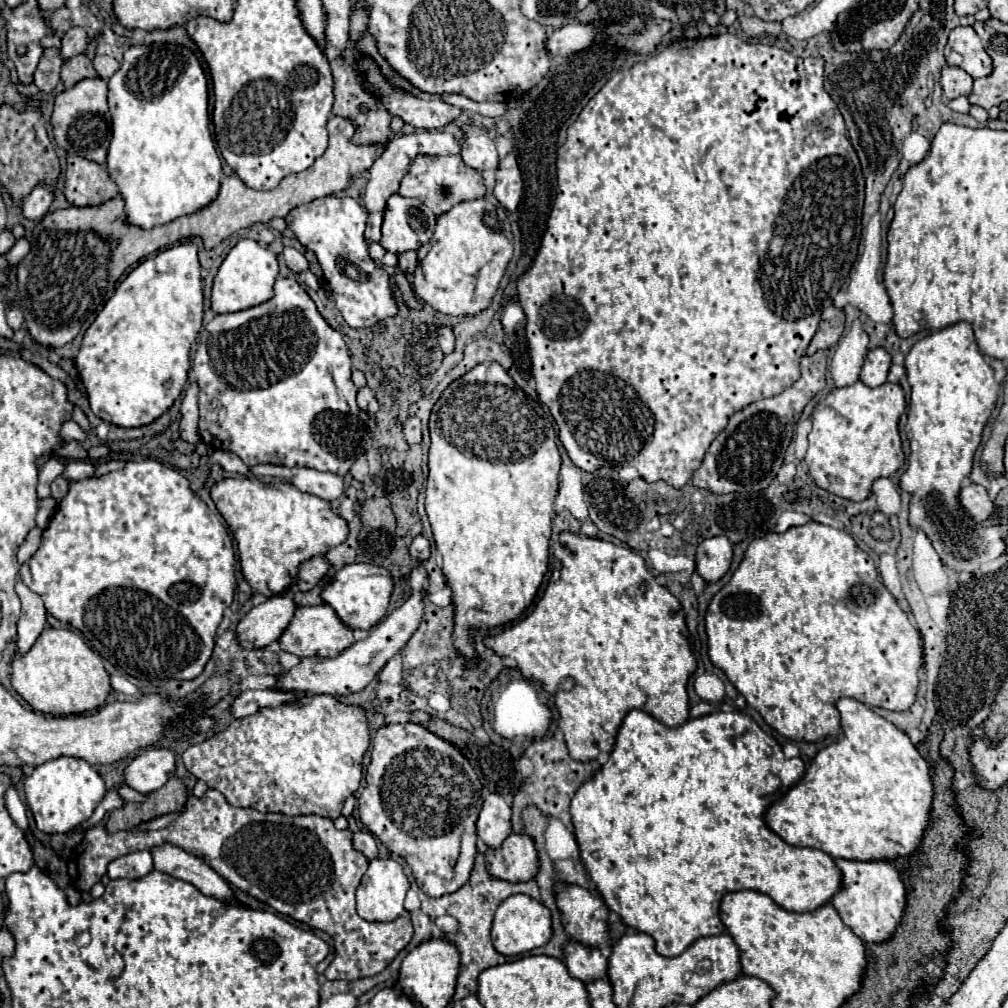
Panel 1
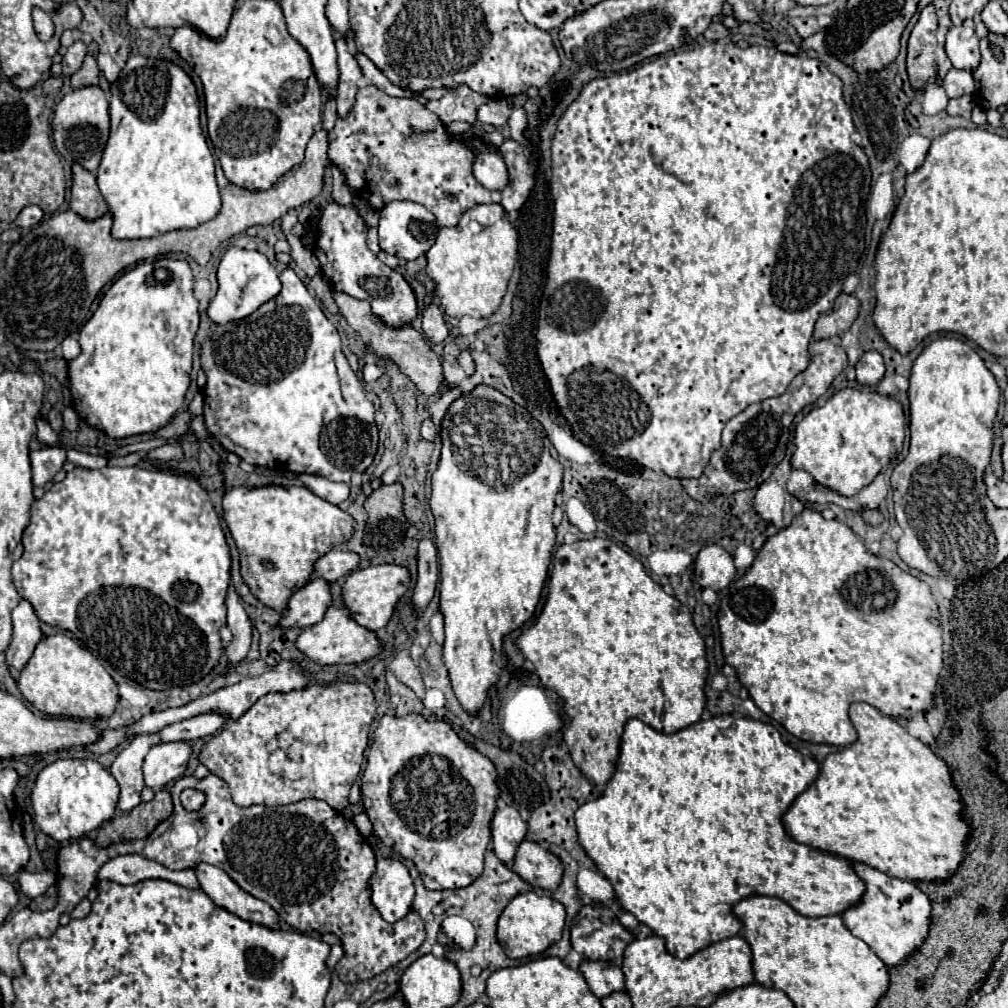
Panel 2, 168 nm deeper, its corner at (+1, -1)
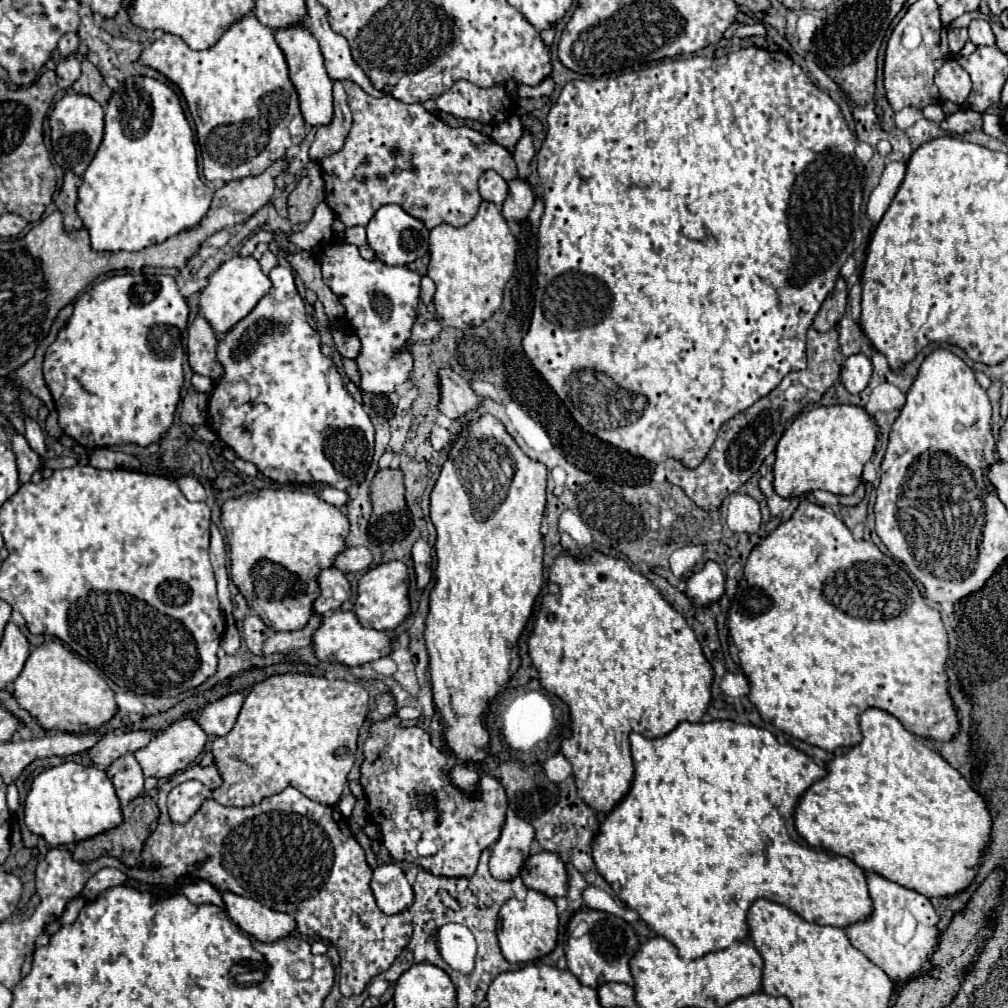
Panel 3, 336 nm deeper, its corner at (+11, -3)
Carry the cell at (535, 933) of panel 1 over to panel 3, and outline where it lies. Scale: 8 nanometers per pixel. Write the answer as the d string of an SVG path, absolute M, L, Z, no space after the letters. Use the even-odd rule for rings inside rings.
M529 889L527 897L523 901L517 901L515 897L509 899L501 911L499 911L499 943L505 959L509 963L529 963L543 959L549 955L555 945L557 945L557 927L559 927L559 917L557 917L557 907L555 901L539 891Z

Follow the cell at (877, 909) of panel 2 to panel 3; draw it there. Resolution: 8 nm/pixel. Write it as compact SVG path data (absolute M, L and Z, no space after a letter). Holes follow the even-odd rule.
M865 873L869 895L873 899L873 913L869 921L849 925L845 929L849 941L877 967L881 967L893 981L911 981L925 977L931 969L931 955L939 947L941 933L937 929L939 915L933 909L929 897L905 889L877 873Z

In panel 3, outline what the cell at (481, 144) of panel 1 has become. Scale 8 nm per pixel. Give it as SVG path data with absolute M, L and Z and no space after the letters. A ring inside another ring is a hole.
M485 171L479 177L479 191L485 201L491 201L495 205L503 205L503 201L507 199L507 193L509 193L509 185L495 171Z

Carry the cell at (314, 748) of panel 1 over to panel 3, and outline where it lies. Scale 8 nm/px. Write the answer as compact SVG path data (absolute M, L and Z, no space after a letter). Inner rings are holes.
M287 673L287 675L273 675L261 683L257 683L245 697L243 709L237 717L235 727L231 729L229 735L225 737L217 737L211 745L213 757L215 757L215 765L221 771L223 777L223 785L219 789L213 791L213 799L219 801L221 805L233 805L233 807L245 807L245 805L255 805L259 803L263 797L269 797L273 793L283 791L287 785L293 785L295 789L299 789L303 795L307 795L313 801L319 801L323 805L335 805L341 799L343 787L347 783L347 775L355 763L355 751L357 751L357 737L359 737L359 729L367 719L367 711L369 711L369 695L363 689L363 685L359 683L349 683L343 679L327 679L327 677L315 677L315 675L305 675L305 673Z

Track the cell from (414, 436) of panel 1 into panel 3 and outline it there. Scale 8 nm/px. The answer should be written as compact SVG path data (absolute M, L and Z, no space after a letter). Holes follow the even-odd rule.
M435 427L435 429L431 431L431 445L433 445L437 451L445 449L449 443L451 443L451 433L449 433L449 429Z

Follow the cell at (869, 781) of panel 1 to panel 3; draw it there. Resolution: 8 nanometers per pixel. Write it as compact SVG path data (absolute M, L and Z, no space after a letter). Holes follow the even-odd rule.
M867 709L861 719L863 739L849 753L827 765L827 775L813 783L799 799L795 827L811 845L827 853L849 857L865 871L913 889L925 897L951 897L965 891L991 843L991 813L983 797L939 753L907 731L897 717L881 709Z

